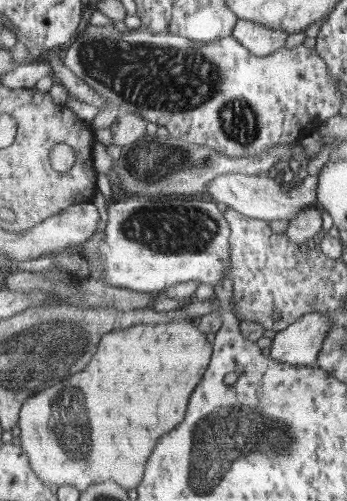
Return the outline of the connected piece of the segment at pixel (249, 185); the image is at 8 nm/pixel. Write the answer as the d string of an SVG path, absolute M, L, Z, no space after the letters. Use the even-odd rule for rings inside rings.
M277 160L273 166L281 173L275 178L260 173L256 175L236 175L236 173L220 174L212 180L208 186L208 193L216 203L224 203L226 207L254 219L262 219L265 222L273 219L288 219L297 217L298 212L316 205L316 189L318 189L318 176L300 174L292 168L291 162ZM284 183L288 186L283 187Z

